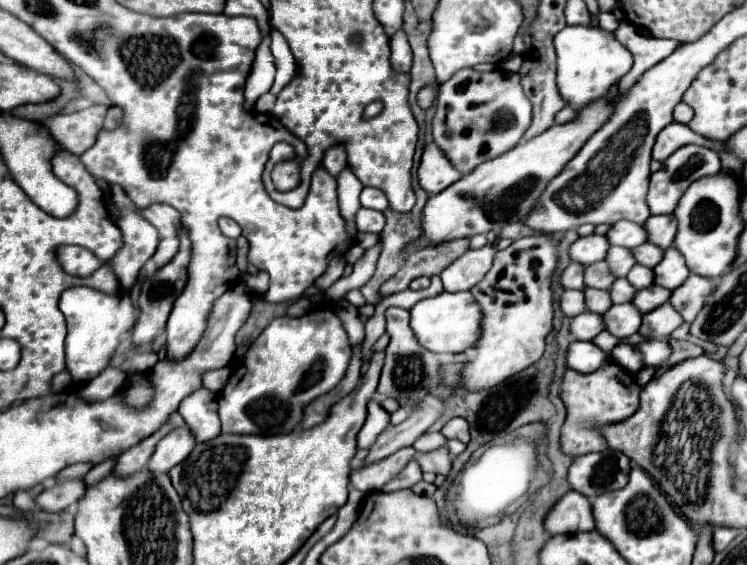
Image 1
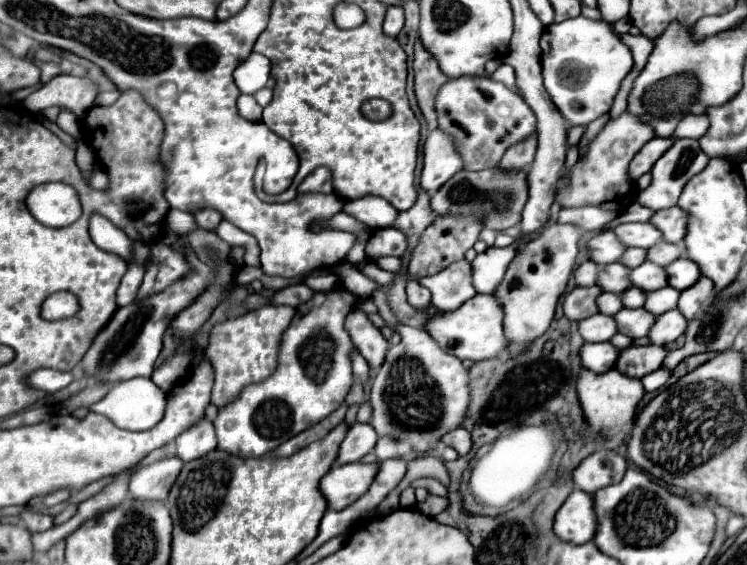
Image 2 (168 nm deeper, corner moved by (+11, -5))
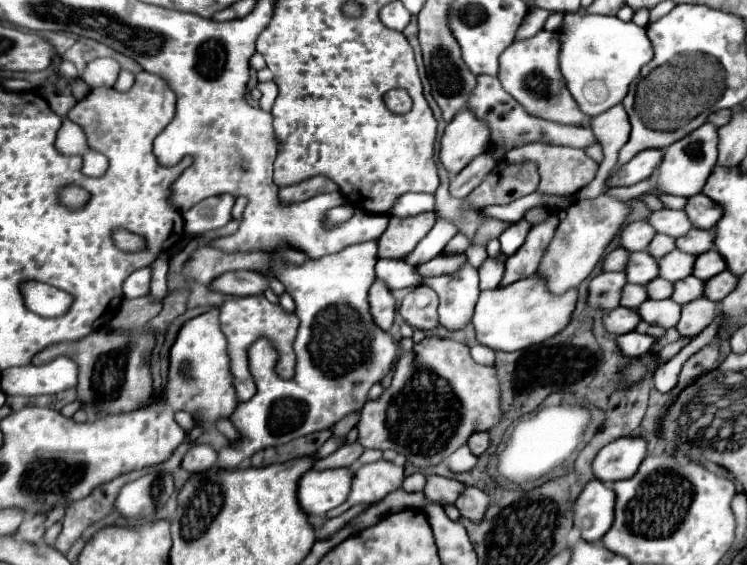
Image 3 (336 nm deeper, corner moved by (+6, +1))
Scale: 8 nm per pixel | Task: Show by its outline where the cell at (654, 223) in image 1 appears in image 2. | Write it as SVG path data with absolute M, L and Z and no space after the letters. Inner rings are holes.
M682 207L662 209L650 221L656 223L656 227L660 227L660 231L664 233L664 241L668 241L668 243L684 241L686 227L688 227L688 213Z

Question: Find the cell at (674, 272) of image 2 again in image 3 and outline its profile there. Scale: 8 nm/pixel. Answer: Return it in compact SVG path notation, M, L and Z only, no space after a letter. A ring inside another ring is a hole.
M711 249L711 251L705 251L705 253L697 255L697 261L693 265L693 275L707 281L707 279L711 279L713 275L717 275L717 273L721 273L725 269L727 269L727 265L721 259L721 255Z

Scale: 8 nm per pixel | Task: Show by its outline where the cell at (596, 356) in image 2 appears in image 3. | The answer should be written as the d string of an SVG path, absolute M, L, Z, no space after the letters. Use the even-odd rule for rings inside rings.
M635 331L617 337L617 347L621 349L621 353L625 353L625 357L645 355L647 351L651 351L653 343L655 343L655 337L641 335L641 333L635 333Z

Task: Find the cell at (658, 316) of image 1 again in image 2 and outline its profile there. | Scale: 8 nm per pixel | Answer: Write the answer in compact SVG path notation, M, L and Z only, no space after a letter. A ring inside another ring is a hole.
M672 309L656 319L656 327L652 327L648 337L654 345L664 347L664 345L676 341L686 331L686 327L688 327L688 319L678 309Z

